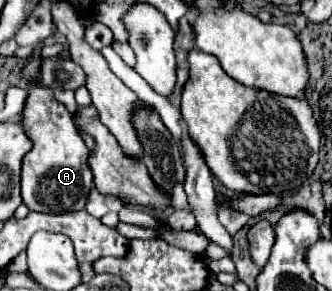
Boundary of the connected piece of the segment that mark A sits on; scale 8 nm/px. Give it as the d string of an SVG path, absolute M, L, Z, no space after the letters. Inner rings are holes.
M43 83L29 87L29 97L21 113L23 127L33 141L33 149L23 157L21 195L31 211L41 213L67 213L85 209L87 195L93 187L93 173L89 169L89 149L83 143L73 115L53 97L51 89Z

